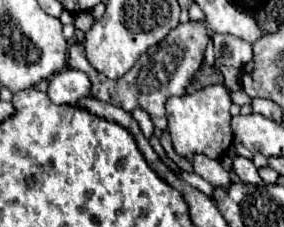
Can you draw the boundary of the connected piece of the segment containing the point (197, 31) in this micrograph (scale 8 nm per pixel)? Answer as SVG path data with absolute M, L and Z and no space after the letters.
M186 22L186 24L178 24L178 28L174 28L166 40L162 44L156 44L154 48L148 48L146 54L142 54L138 58L138 62L134 64L134 68L122 76L120 80L110 80L106 76L102 76L100 72L96 72L86 56L84 56L84 48L80 42L70 46L70 58L68 58L68 66L74 70L84 72L90 82L92 82L92 90L90 94L98 100L110 102L114 106L120 106L128 112L132 112L134 108L142 108L150 114L152 122L156 128L166 128L166 110L164 104L170 96L182 96L186 92L186 86L190 84L194 72L200 68L200 62L204 58L204 50L208 44L208 34L206 34L206 26L198 24L198 22Z

